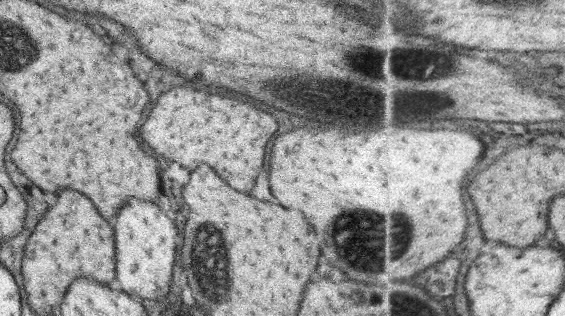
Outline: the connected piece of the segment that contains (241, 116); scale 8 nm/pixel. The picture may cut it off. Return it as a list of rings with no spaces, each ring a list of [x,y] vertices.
[[[174,88],[160,96],[146,118],[144,128],[140,128],[142,140],[156,154],[178,162],[188,170],[196,170],[200,162],[208,164],[232,188],[244,194],[254,188],[264,166],[266,146],[276,130],[278,122],[268,112],[226,96],[214,96],[192,88]]]

